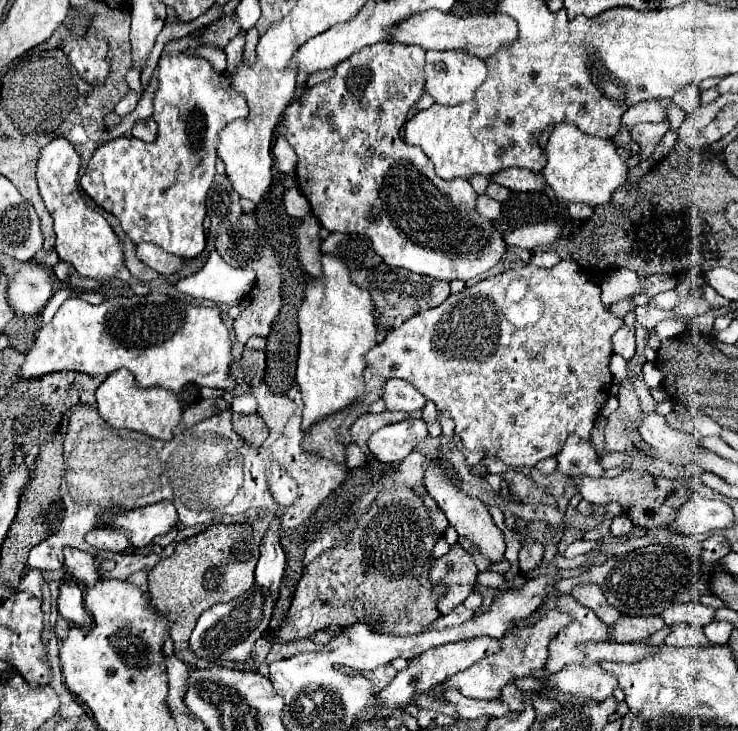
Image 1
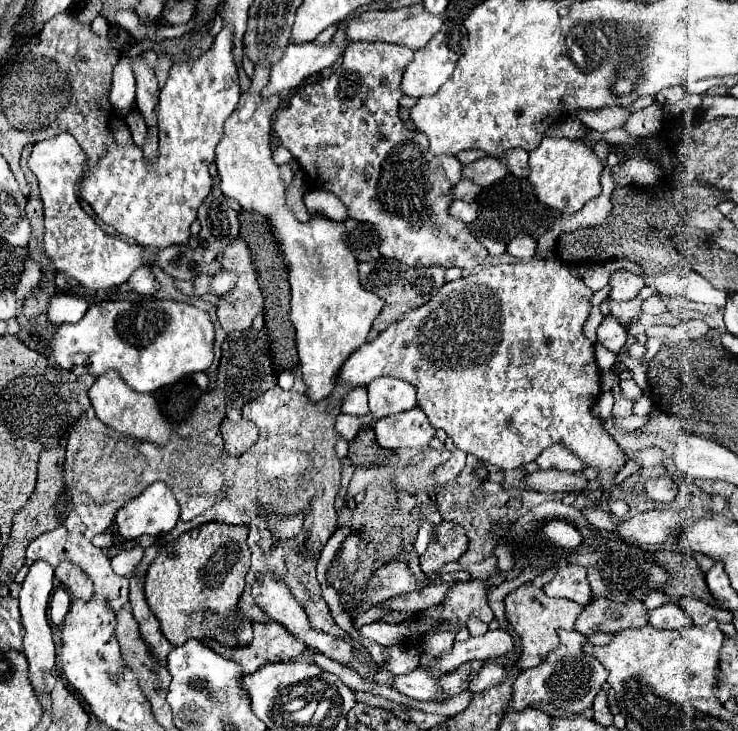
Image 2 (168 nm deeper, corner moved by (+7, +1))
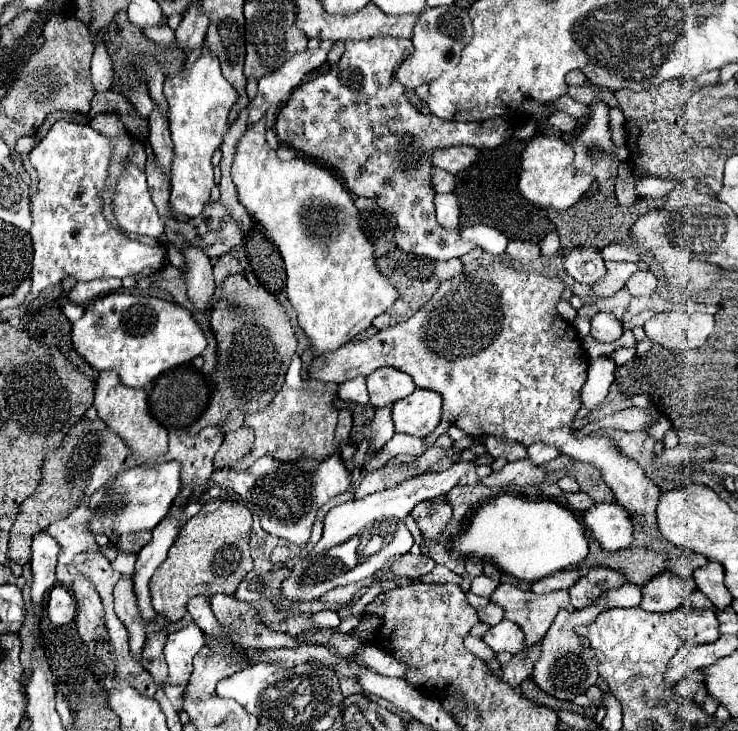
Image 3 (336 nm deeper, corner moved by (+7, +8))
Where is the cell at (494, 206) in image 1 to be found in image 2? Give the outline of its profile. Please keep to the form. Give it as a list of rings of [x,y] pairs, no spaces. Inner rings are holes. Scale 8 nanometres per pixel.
[[[453,201],[449,207],[451,215],[463,223],[471,223],[477,215],[477,207],[475,203],[465,203],[465,201]]]

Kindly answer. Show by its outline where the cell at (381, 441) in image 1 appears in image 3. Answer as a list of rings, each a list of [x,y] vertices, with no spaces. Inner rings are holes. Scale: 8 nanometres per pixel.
[[[417,388],[411,396],[393,404],[395,432],[425,438],[441,422],[441,396],[433,390]]]

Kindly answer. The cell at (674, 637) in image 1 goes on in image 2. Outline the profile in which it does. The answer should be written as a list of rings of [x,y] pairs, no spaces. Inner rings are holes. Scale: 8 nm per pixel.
[[[665,603],[653,611],[649,611],[649,625],[657,627],[657,629],[677,629],[677,627],[687,627],[689,615],[681,609],[679,603]]]

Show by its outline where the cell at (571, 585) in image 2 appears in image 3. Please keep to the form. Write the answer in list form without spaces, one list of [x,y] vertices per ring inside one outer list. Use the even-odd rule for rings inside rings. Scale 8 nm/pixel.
[[[567,568],[567,570],[561,570],[557,574],[551,574],[547,578],[541,578],[537,582],[533,582],[531,590],[535,594],[547,594],[547,592],[553,592],[553,590],[567,590],[579,578],[581,578],[581,570],[579,568]]]

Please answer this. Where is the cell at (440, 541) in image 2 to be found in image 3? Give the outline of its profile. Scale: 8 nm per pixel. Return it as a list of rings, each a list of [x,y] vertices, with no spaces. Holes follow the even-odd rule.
[[[425,500],[417,504],[411,514],[425,540],[439,540],[451,520],[451,506],[447,500]]]

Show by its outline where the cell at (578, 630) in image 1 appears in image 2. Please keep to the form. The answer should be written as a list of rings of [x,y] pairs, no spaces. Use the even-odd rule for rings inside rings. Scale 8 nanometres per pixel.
[[[521,585],[515,591],[511,591],[505,597],[505,617],[507,623],[513,627],[513,631],[519,635],[521,639],[521,657],[517,659],[517,667],[519,669],[531,669],[537,667],[537,663],[541,663],[545,659],[545,655],[557,647],[557,629],[573,629],[573,623],[577,619],[577,615],[581,613],[581,605],[577,605],[575,601],[569,599],[549,599],[543,589],[535,589],[535,587],[527,587]]]

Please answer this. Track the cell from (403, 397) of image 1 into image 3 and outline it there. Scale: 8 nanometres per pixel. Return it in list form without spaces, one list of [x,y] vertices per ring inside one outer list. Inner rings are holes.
[[[381,368],[367,376],[367,388],[369,388],[371,406],[383,408],[413,394],[415,384],[409,374],[397,368]]]

